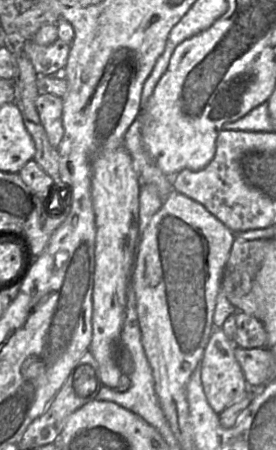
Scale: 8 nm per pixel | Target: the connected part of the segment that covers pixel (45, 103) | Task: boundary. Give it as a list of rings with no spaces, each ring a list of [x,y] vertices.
[[[40,94],[36,107],[49,142],[57,149],[64,136],[63,99],[53,94]]]

